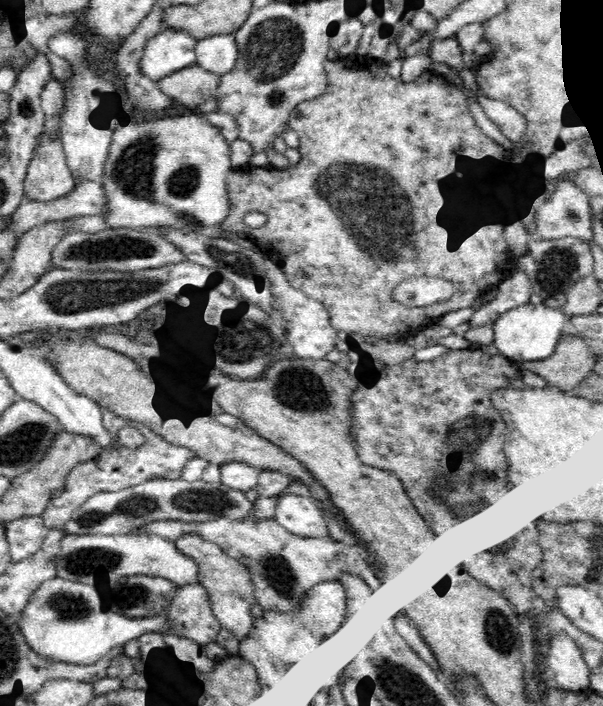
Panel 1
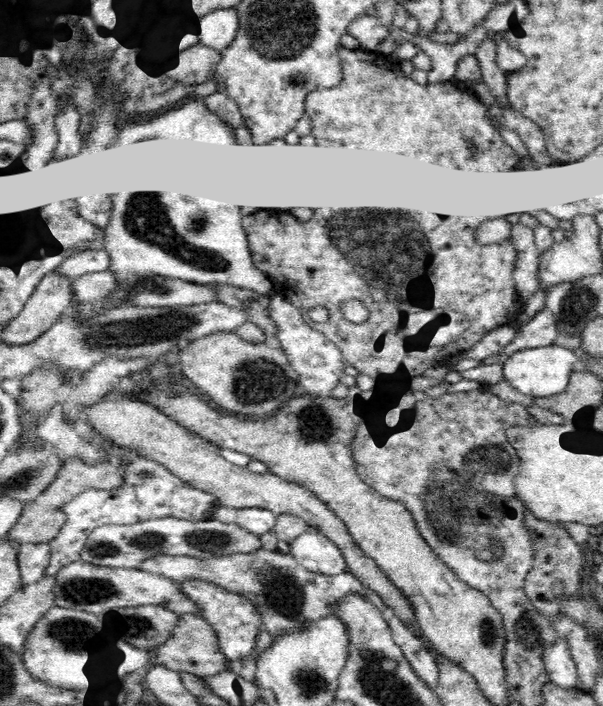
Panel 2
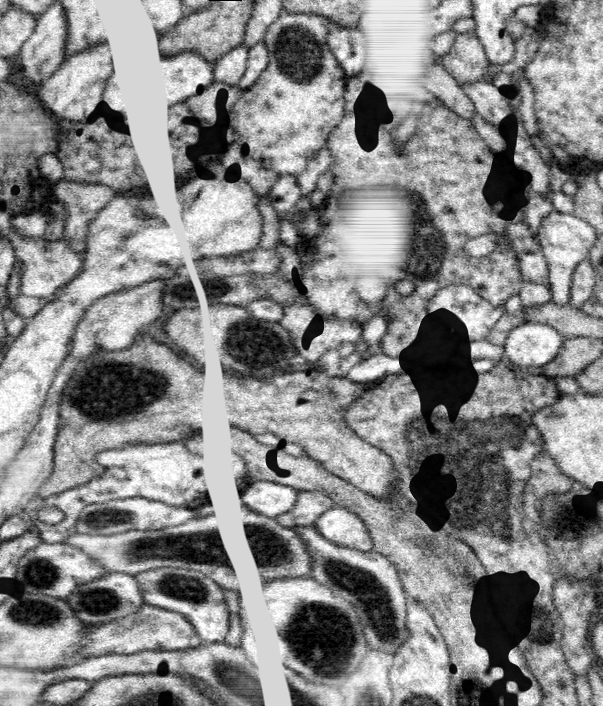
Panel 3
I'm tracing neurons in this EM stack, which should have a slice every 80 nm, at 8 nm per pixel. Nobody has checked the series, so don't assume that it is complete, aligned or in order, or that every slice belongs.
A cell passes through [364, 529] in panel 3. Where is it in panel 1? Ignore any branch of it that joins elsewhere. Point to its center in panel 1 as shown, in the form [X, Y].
[299, 515]

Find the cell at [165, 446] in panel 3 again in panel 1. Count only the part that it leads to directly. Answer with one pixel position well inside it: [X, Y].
[119, 468]

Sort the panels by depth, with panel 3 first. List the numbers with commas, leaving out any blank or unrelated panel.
3, 2, 1

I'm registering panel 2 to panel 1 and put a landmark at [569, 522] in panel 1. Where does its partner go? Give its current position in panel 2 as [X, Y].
[559, 526]

